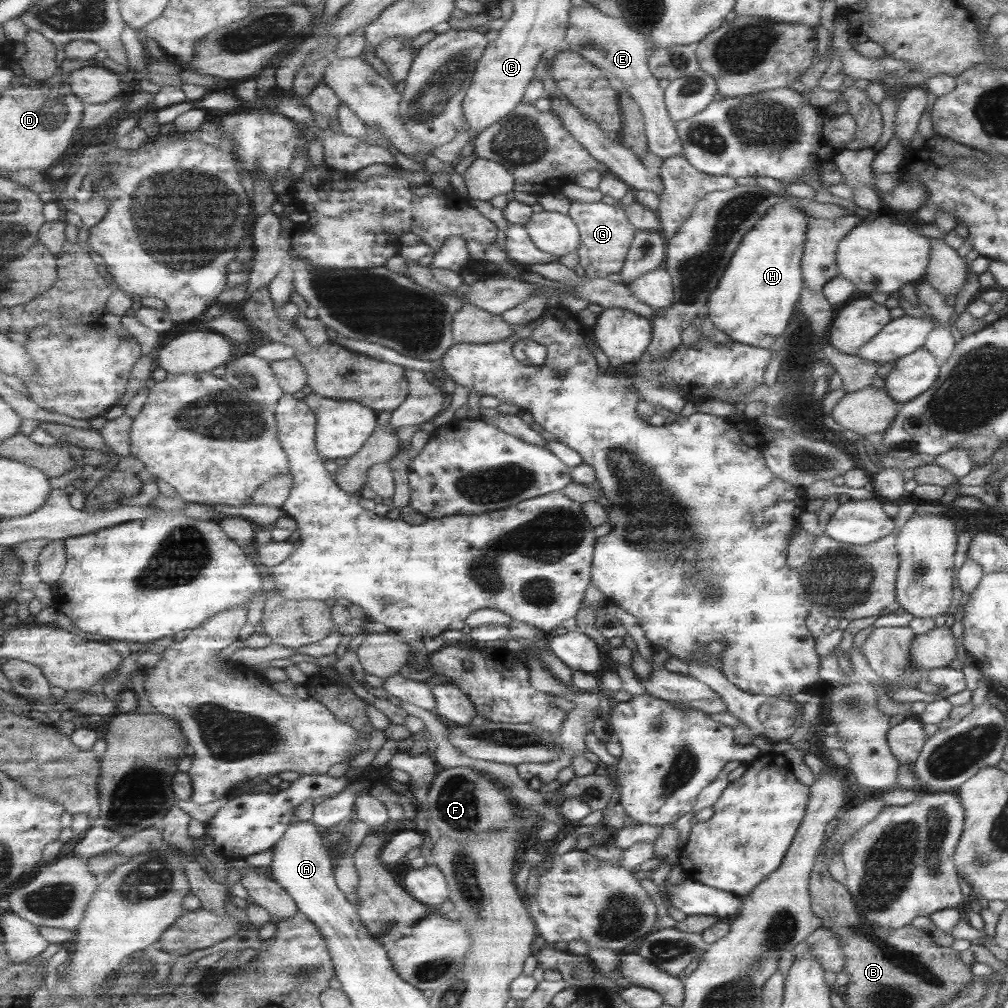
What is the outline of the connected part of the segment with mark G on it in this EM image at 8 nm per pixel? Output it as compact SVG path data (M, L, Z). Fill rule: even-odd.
M571 201L567 215L576 223L579 230L580 246L576 254L586 272L586 278L604 278L608 274L619 273L637 231L637 228L627 219L625 207L622 204L608 205L602 201L592 203Z

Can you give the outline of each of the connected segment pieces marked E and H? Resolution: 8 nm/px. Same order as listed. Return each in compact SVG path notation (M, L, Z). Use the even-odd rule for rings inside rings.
M572 7L569 16L569 25L566 29L566 37L564 38L564 48L568 51L580 54L584 60L588 60L590 64L594 64L596 68L602 70L602 73L608 79L610 87L614 87L617 91L620 89L629 92L630 98L638 104L640 112L645 121L648 151L663 159L672 156L680 156L683 154L683 144L677 135L675 123L669 118L664 104L664 92L659 87L659 80L656 79L648 67L649 42L648 36L632 30L626 20L630 18L611 17L602 14L593 7Z
M784 197L742 237L706 306L708 320L733 341L768 349L791 322L805 288L801 260L809 219Z

